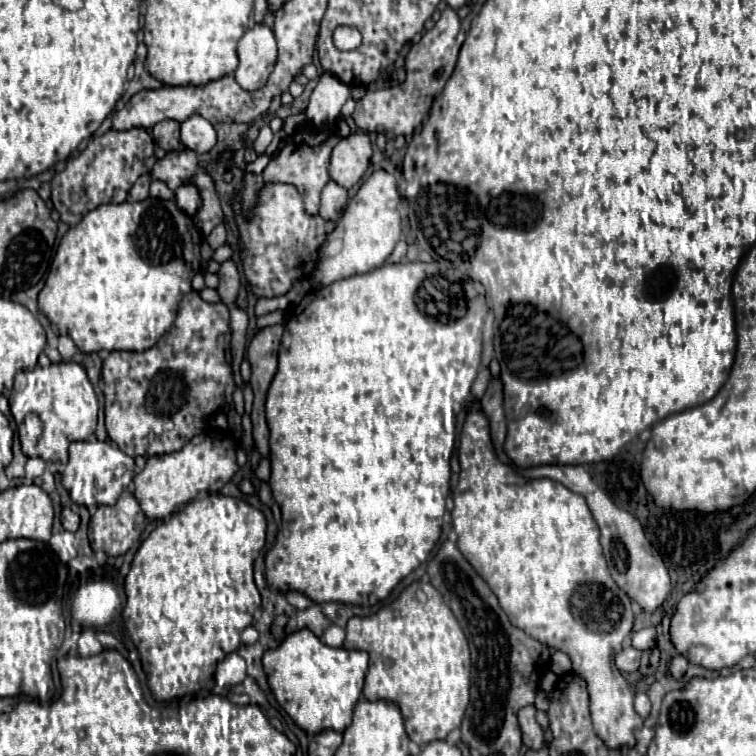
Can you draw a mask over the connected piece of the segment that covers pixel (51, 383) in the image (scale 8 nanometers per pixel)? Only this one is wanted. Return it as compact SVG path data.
M51 363L49 367L37 365L31 371L17 373L9 407L17 423L21 451L27 457L65 463L69 443L89 439L97 427L97 395L85 369L77 363Z

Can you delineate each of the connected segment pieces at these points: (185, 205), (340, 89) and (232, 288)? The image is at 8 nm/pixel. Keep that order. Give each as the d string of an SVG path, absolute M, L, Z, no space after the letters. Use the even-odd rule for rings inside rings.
M181 185L181 189L175 191L175 201L187 215L197 213L197 189L193 189L193 185Z
M323 73L305 110L307 120L311 121L317 129L325 129L325 125L333 127L349 95L351 95L349 85L345 85L329 73Z
M233 261L221 263L221 267L217 271L217 277L219 277L217 293L219 293L221 301L227 307L233 307L235 299L237 299L237 291L239 291L239 271L237 271L235 263Z

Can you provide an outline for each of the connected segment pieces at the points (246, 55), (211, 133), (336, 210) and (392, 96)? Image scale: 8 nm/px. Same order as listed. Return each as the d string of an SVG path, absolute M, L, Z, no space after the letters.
M255 25L237 43L239 67L235 71L235 81L243 91L257 91L267 83L275 61L277 43L271 29L265 25Z
M193 115L181 123L181 141L185 147L197 153L207 153L215 145L217 133L207 119L203 119L201 115Z
M329 181L321 191L319 215L337 221L345 209L345 203L347 203L347 189L341 189L341 185Z
M445 9L439 21L423 33L423 39L409 49L405 57L405 71L407 79L395 87L383 91L367 91L353 111L353 121L365 133L385 133L387 139L395 139L397 135L411 135L415 129L421 127L421 121L429 109L429 103L435 95L439 95L453 73L457 53L455 41L461 31L461 19L453 9Z

